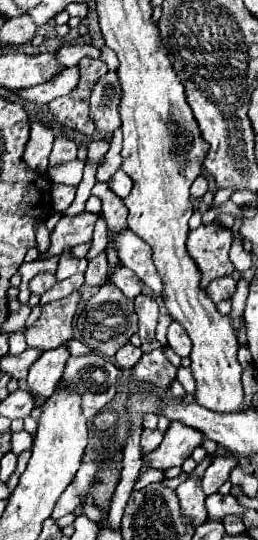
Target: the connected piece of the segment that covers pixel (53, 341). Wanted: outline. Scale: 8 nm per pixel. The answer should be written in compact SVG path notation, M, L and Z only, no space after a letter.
M73 292L71 296L67 296L63 300L45 304L39 320L31 328L25 330L27 346L51 350L51 348L57 348L57 346L65 344L67 340L71 340L73 338L71 322L73 322L73 314L77 310L79 298L81 298L81 294Z

